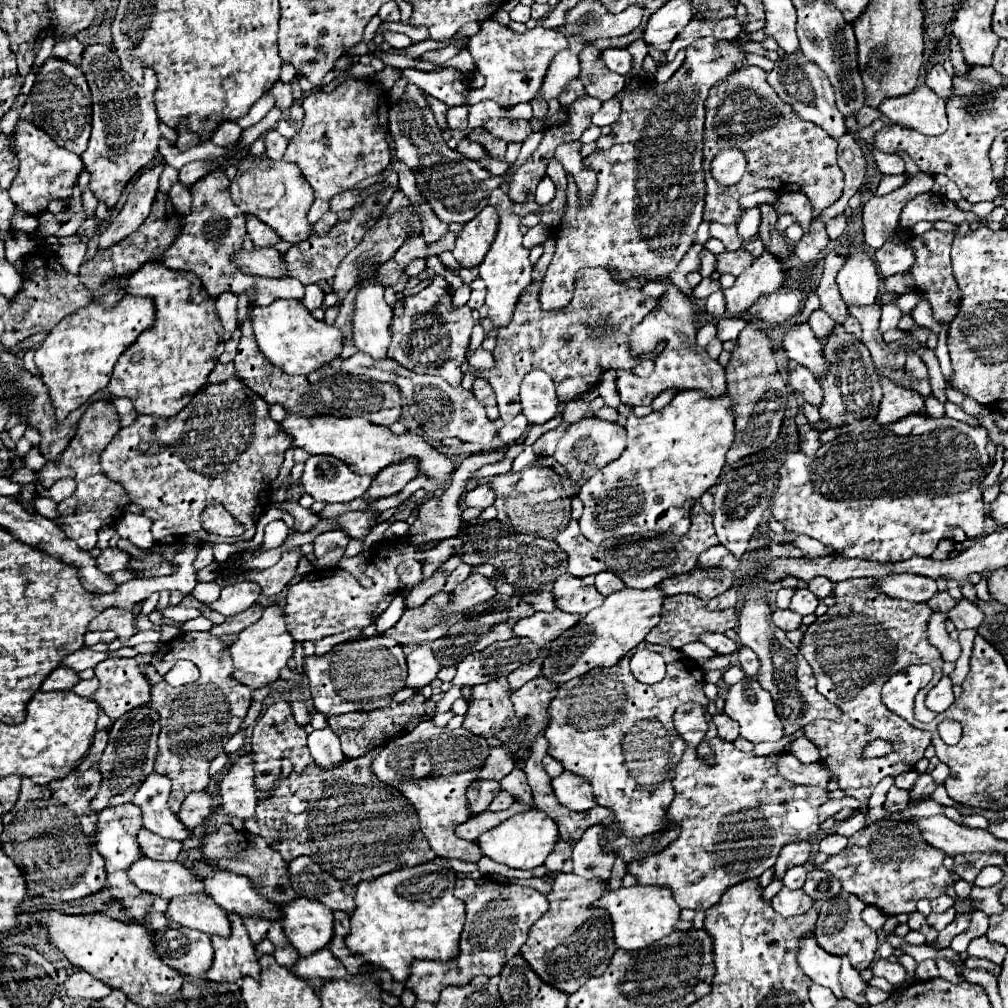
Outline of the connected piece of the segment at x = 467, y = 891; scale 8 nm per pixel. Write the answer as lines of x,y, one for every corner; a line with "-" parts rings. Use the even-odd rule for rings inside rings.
458,878
454,896
466,904
466,926
460,938
460,954
450,962
416,960
410,968
410,978
404,982
404,986
412,990
418,1000
432,1004
436,1004
446,986
466,986
478,974
500,974
504,964
524,946
530,926
548,910
546,896
534,888
502,884
488,878

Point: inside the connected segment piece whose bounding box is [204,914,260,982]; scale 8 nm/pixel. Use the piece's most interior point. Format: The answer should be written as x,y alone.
235,958

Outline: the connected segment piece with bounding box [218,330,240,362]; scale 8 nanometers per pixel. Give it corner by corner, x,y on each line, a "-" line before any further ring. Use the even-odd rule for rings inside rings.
236,330
236,332
232,334
232,338
226,342
224,354
218,358
220,362
232,362
232,360
234,360
234,356
236,356
236,344
238,344
238,340
240,340
240,330

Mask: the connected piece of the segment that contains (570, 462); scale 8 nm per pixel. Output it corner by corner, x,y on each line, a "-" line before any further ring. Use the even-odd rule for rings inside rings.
582,418
574,424
562,422
554,430
546,432
544,438
536,440
534,444
534,454
536,456
552,456
556,458
568,474
566,484
562,484
564,492
568,492
570,498
578,496
578,480
580,478
592,478
600,468
604,468
608,462
616,460
626,446
626,431
623,426
616,422
602,422
600,418

